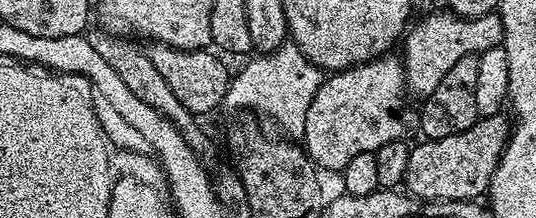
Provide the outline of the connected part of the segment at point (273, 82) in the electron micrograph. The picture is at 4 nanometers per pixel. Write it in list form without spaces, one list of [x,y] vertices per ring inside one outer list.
[[[291,41],[285,42],[277,51],[260,53],[252,58],[247,60],[249,63],[237,75],[235,72],[231,76],[227,106],[261,107],[270,118],[277,119],[272,121],[279,124],[289,136],[303,136],[306,109],[310,109],[310,101],[314,101],[314,93],[318,93],[322,82],[320,68],[310,63],[300,48]]]

